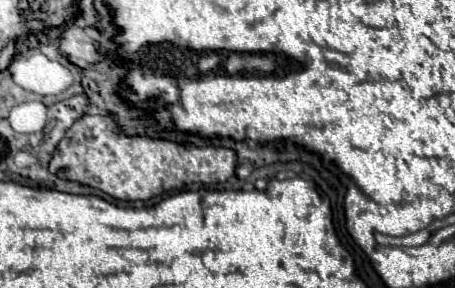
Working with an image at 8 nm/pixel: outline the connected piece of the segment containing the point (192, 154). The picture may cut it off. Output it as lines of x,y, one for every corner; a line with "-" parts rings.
83,115
57,145
49,171
73,179
121,201
147,201
163,191
183,189
189,183
225,183
237,167
237,153
227,147
195,147
185,141
137,135
127,137
111,115

